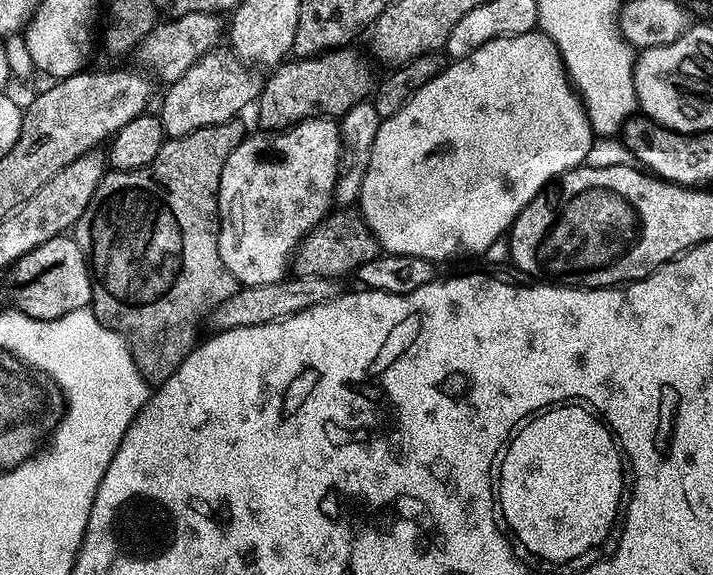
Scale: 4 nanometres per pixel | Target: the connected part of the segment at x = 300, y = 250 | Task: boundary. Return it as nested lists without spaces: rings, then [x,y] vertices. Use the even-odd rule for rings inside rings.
[[[340,206],[329,211],[320,223],[305,234],[296,248],[296,255],[292,257],[291,267],[297,276],[340,280],[344,276],[351,277],[363,264],[381,255],[381,252],[380,241],[359,211],[352,206]]]

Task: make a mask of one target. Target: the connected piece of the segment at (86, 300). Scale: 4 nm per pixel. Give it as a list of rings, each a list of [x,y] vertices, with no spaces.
[[[61,234],[42,242],[7,269],[11,307],[32,320],[53,320],[71,312],[85,311],[92,303],[94,277],[88,260],[71,235]]]

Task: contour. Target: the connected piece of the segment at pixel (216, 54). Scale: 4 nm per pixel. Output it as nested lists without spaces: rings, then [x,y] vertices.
[[[220,51],[207,52],[186,70],[186,74],[182,74],[182,78],[167,85],[168,93],[158,109],[165,137],[179,138],[202,126],[235,120],[241,115],[239,112],[259,96],[261,77],[252,76],[253,69],[231,51]]]

